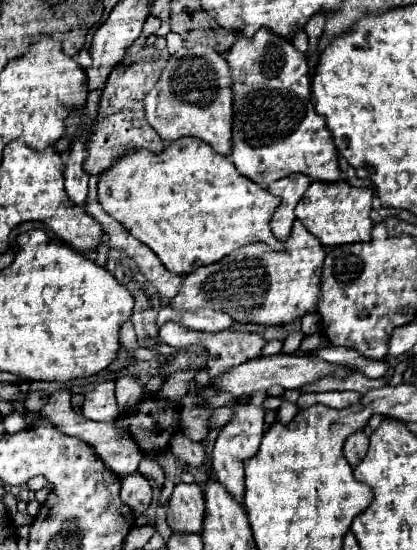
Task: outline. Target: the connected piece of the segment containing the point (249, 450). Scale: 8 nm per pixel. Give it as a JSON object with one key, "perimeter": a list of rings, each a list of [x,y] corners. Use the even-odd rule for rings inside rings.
{"perimeter":[[[236,403],[232,405],[232,419],[220,429],[218,439],[214,443],[214,451],[212,451],[212,469],[218,477],[220,483],[224,483],[224,487],[238,499],[242,501],[244,495],[244,461],[248,457],[254,457],[258,447],[260,447],[260,439],[264,433],[264,407],[260,405],[252,405],[252,403]]]}

